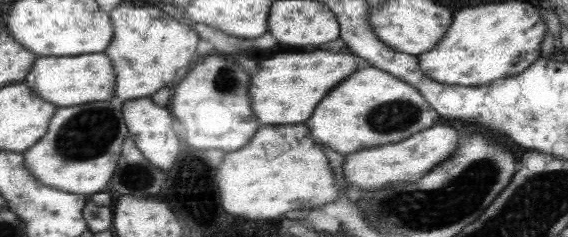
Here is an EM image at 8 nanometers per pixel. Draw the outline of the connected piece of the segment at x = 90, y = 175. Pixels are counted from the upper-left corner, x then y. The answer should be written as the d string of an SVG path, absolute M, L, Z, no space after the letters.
M116 97L109 101L91 102L73 107L58 107L50 121L49 131L34 147L25 151L26 165L43 185L66 190L67 193L94 195L105 191L114 179L123 141L129 133L121 115L121 101Z

